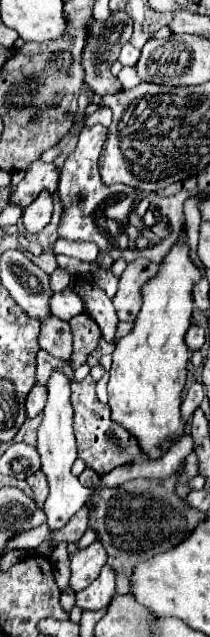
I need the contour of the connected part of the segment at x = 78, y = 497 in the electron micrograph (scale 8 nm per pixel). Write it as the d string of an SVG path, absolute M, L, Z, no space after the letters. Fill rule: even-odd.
M55 371L47 383L49 399L43 409L43 423L39 427L39 437L37 437L37 449L41 455L41 471L47 477L49 483L49 495L45 501L45 513L47 513L47 525L51 529L61 529L67 519L71 519L91 497L91 489L79 483L79 479L71 473L71 465L75 463L77 447L75 447L75 435L73 435L73 409L71 409L71 389L67 383L67 377L59 371Z

